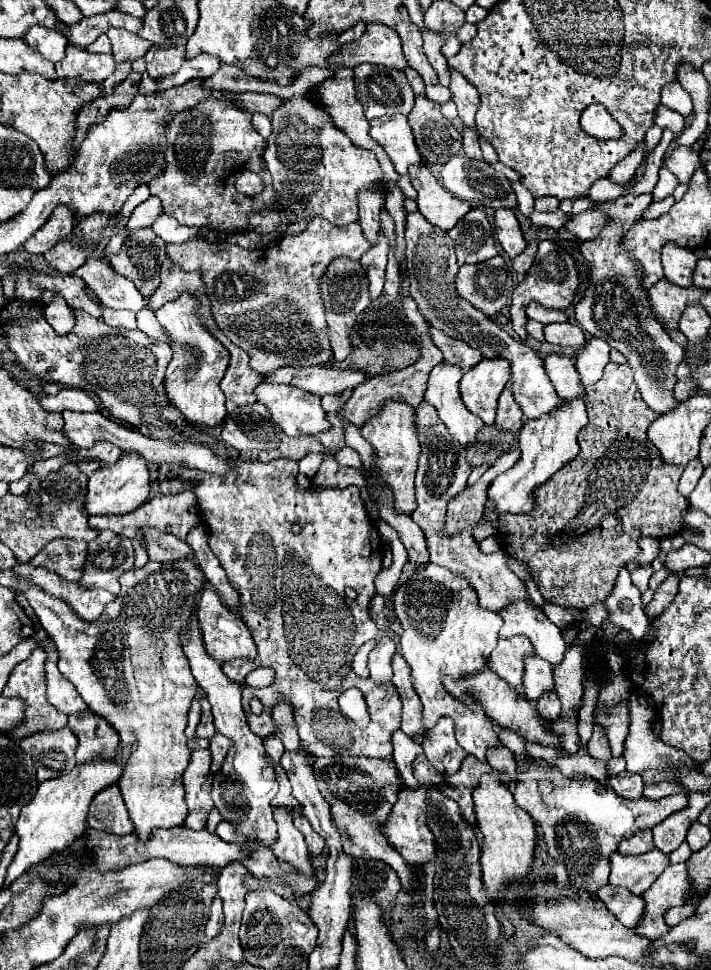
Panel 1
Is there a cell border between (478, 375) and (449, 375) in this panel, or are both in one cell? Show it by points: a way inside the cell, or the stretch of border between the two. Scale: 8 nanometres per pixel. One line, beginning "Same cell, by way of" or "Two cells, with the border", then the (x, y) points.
Two cells, with the border (464, 371), (463, 377), (459, 382), (463, 404), (469, 412), (479, 417), (480, 421), (483, 421), (486, 425)

